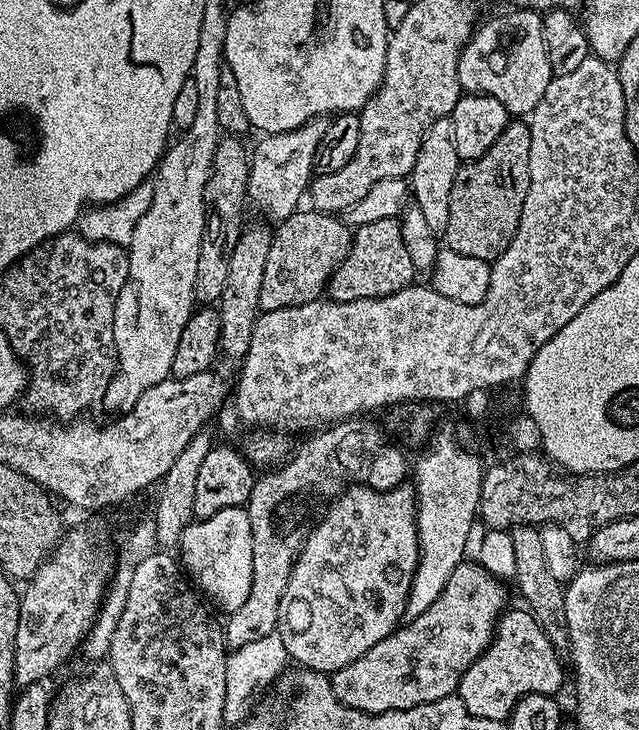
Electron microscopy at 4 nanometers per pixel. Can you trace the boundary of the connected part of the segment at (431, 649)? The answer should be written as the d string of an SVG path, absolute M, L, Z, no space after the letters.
M465 562L457 566L454 574L450 574L450 582L434 598L430 610L409 619L407 623L396 629L392 635L382 638L378 646L370 646L362 658L354 658L350 666L342 666L331 673L332 689L336 701L363 712L393 712L406 710L426 702L438 702L438 698L453 695L460 687L462 674L492 645L492 637L496 635L496 625L505 611L504 603L508 600L505 581L490 574L478 562Z

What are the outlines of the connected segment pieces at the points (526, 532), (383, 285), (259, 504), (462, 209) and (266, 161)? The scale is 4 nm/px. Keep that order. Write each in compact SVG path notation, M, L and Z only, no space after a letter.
M517 523L511 529L514 538L514 566L516 574L514 585L520 591L520 596L525 600L527 611L531 612L542 626L546 638L557 650L564 650L569 647L568 643L568 623L566 622L566 602L564 601L565 585L558 578L550 575L550 569L546 567L546 557L544 547L542 547L542 534L540 528Z
M382 218L382 222L362 224L353 231L350 250L338 270L334 270L328 279L326 292L340 304L351 300L366 300L370 296L389 296L409 288L417 276L414 262L410 262L410 254L406 251L406 242L402 242L400 220Z
M349 418L317 432L320 433L310 437L281 468L264 477L261 475L252 488L246 505L252 539L252 581L246 602L231 613L227 617L228 624L223 625L229 649L258 642L258 638L277 631L282 594L286 582L290 582L296 556L308 537L312 507L319 500L328 502L339 496L355 472L365 471L370 458L380 451L386 440L372 418Z
M516 118L509 122L506 130L502 130L502 134L498 136L498 142L494 142L494 146L490 146L490 150L486 150L482 158L461 163L458 174L454 174L454 186L450 186L450 222L442 233L443 243L450 250L458 254L466 254L469 258L482 258L489 262L497 260L506 250L506 246L510 246L512 236L518 230L518 222L522 218L522 206L526 206L526 190L530 190L530 130L523 119Z
M324 118L308 120L302 126L298 126L289 132L274 132L265 135L257 142L256 148L251 149L250 163L248 166L248 198L247 203L252 204L264 216L269 216L273 222L279 222L290 218L301 207L300 199L305 199L310 185L314 179L316 166L316 151L326 134L329 121Z

